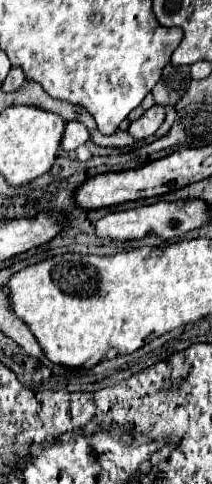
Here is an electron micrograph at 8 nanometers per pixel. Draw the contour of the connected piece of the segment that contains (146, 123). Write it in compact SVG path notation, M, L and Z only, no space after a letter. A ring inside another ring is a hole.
M153 105L149 111L145 111L143 117L139 117L137 121L131 123L129 133L135 139L145 139L145 137L153 135L161 127L163 121L165 121L165 107L163 105Z

